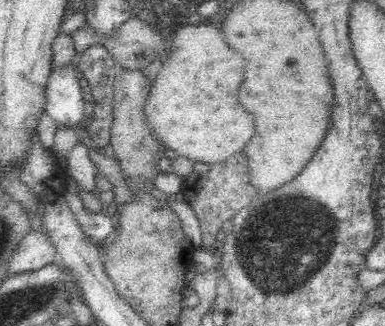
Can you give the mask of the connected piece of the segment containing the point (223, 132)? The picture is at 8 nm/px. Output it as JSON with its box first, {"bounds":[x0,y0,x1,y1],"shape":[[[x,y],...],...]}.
{"bounds":[144,22,254,164],"shape":[[[206,22],[204,25],[195,26],[180,26],[174,32],[174,38],[171,38],[170,51],[162,61],[162,69],[158,72],[157,77],[151,84],[151,89],[148,94],[148,98],[144,104],[144,115],[148,119],[148,123],[152,127],[155,138],[160,142],[162,149],[172,149],[176,152],[177,156],[185,156],[194,162],[203,162],[204,164],[212,164],[212,162],[224,162],[228,160],[230,156],[234,156],[236,152],[244,149],[244,146],[248,144],[248,140],[254,136],[254,120],[252,116],[240,106],[238,102],[238,88],[240,88],[240,82],[244,80],[244,58],[238,56],[234,50],[228,48],[228,44],[224,42],[224,38],[220,36],[218,28],[215,24],[209,24]]]}

